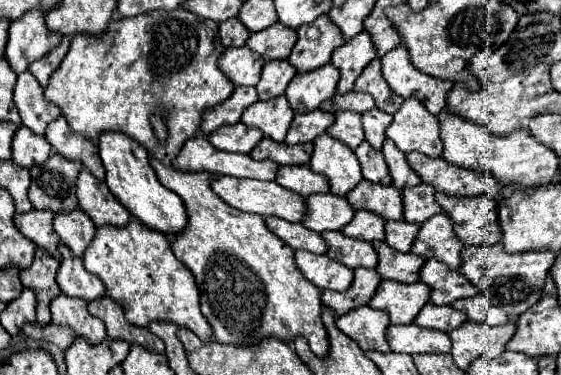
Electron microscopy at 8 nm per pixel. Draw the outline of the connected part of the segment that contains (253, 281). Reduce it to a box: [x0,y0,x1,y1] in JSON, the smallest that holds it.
[151,159,329,357]

